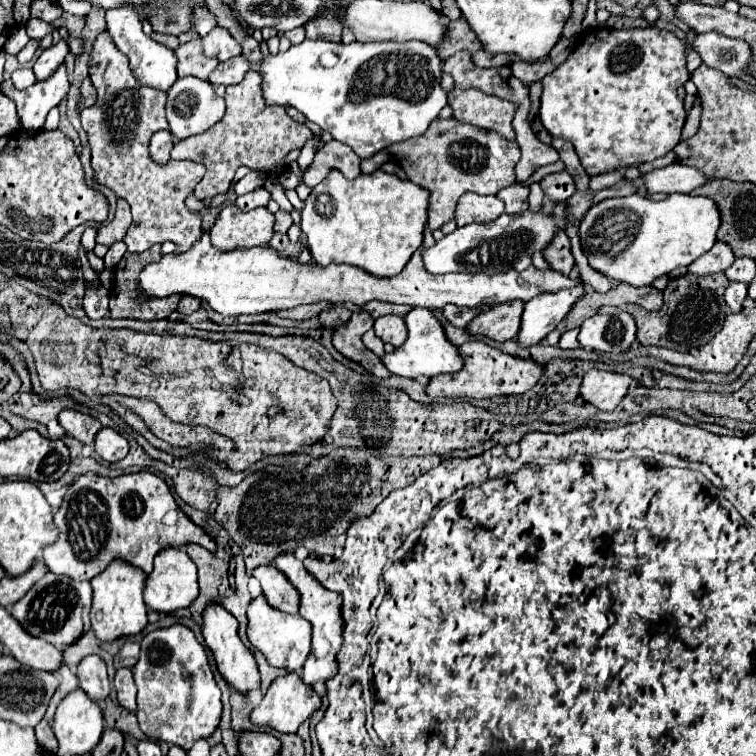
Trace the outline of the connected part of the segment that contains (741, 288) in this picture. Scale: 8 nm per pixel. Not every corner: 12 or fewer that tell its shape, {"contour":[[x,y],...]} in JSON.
{"contour":[[731,282],[725,290],[725,304],[731,312],[743,310],[747,286]]}

